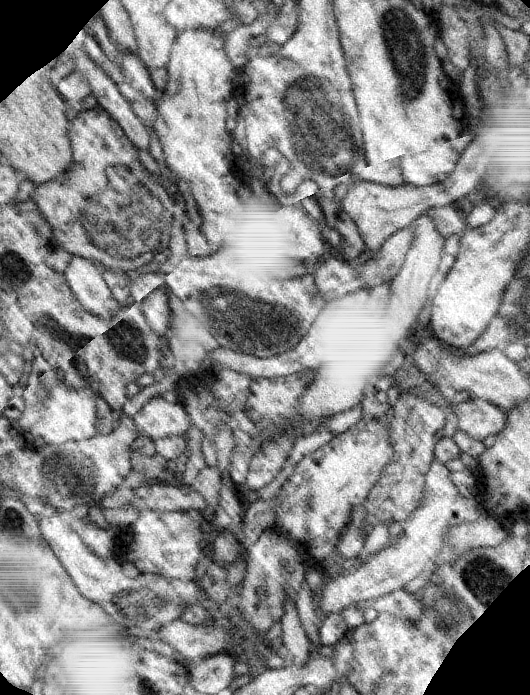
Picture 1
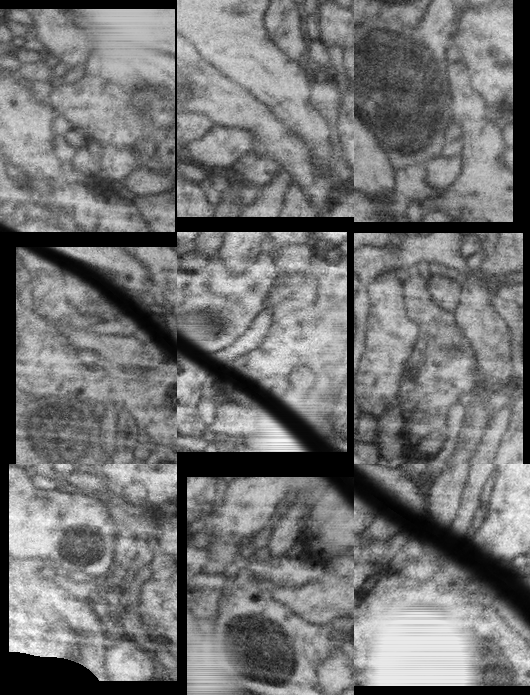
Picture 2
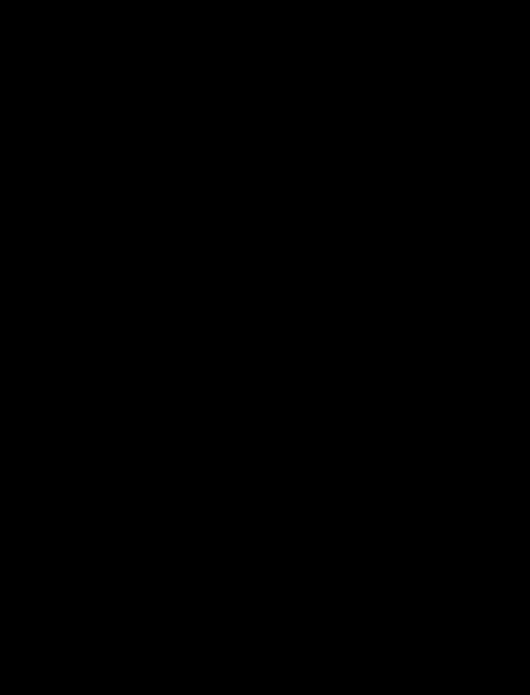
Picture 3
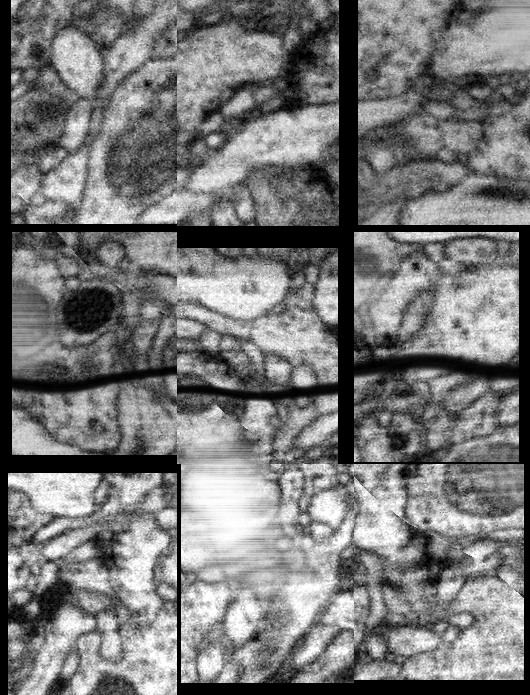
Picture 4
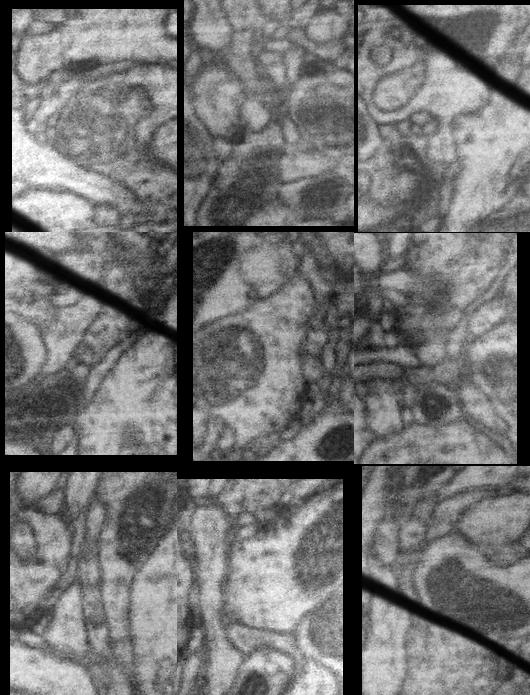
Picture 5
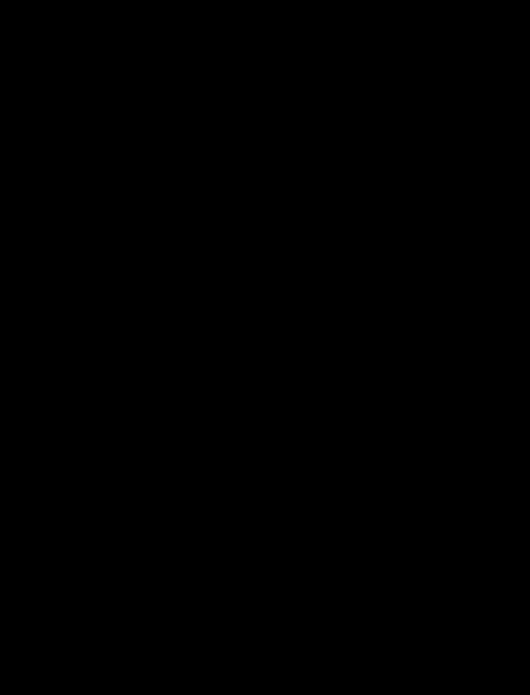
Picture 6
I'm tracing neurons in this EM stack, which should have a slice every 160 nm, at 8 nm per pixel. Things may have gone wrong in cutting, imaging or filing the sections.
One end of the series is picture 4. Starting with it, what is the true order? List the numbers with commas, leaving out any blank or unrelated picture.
4, 2, 1, 5

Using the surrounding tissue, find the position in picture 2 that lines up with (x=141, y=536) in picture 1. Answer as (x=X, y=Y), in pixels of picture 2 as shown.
(x=323, y=532)

